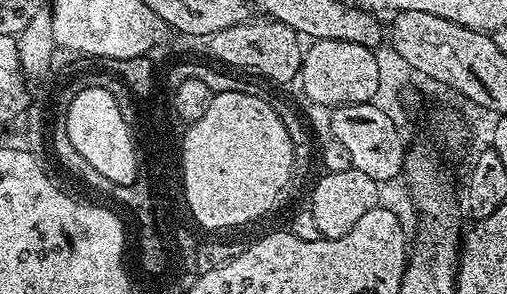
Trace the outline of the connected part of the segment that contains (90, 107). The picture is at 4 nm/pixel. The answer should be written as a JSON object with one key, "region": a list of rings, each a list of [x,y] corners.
{"region":[[[95,88],[81,91],[70,102],[65,113],[70,142],[104,178],[109,178],[115,188],[128,187],[139,172],[138,156],[129,147],[137,140],[133,128],[122,118],[120,107],[107,90]]]}

